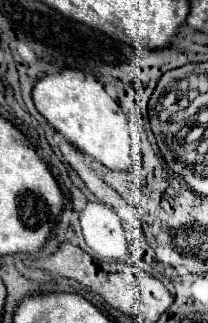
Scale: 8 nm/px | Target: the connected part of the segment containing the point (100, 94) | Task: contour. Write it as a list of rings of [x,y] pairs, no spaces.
[[[62,70],[58,74],[48,74],[40,78],[32,90],[32,100],[36,110],[48,120],[48,124],[64,134],[74,146],[78,146],[84,154],[96,158],[110,170],[128,172],[134,164],[130,154],[130,134],[128,134],[128,118],[122,112],[120,104],[110,98],[92,74],[80,70]]]

